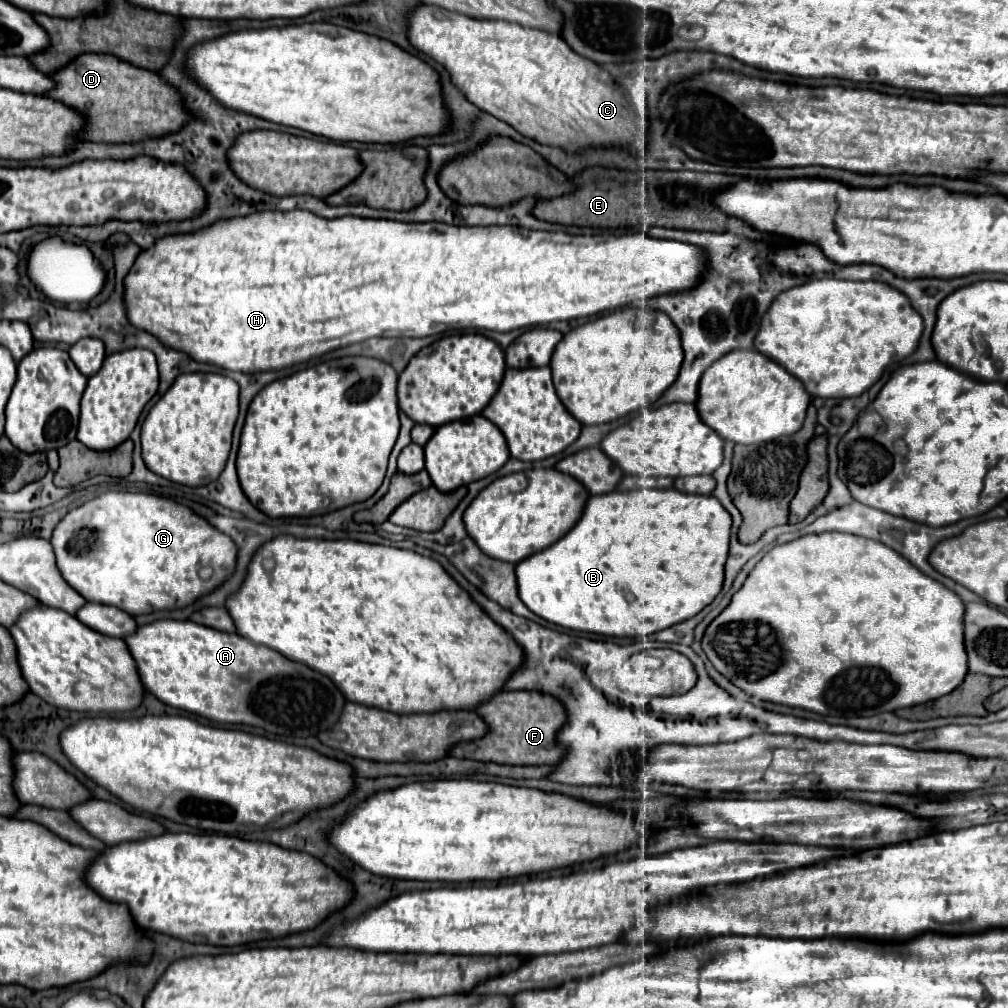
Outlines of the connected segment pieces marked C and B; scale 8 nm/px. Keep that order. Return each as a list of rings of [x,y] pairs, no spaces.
[[[420,3],[406,11],[406,37],[416,51],[432,57],[450,73],[452,83],[472,105],[512,125],[524,137],[562,147],[564,151],[576,151],[584,145],[630,145],[644,151],[648,145],[648,137],[644,133],[646,119],[626,99],[624,91],[602,67],[586,57],[578,57],[578,53],[572,53],[572,49],[568,49],[568,45],[554,33],[510,21],[474,19],[438,5]]]
[[[676,489],[594,495],[586,501],[580,521],[562,539],[516,565],[520,599],[538,617],[566,629],[614,637],[648,637],[694,617],[720,593],[730,525],[730,513],[712,495],[684,495]]]

